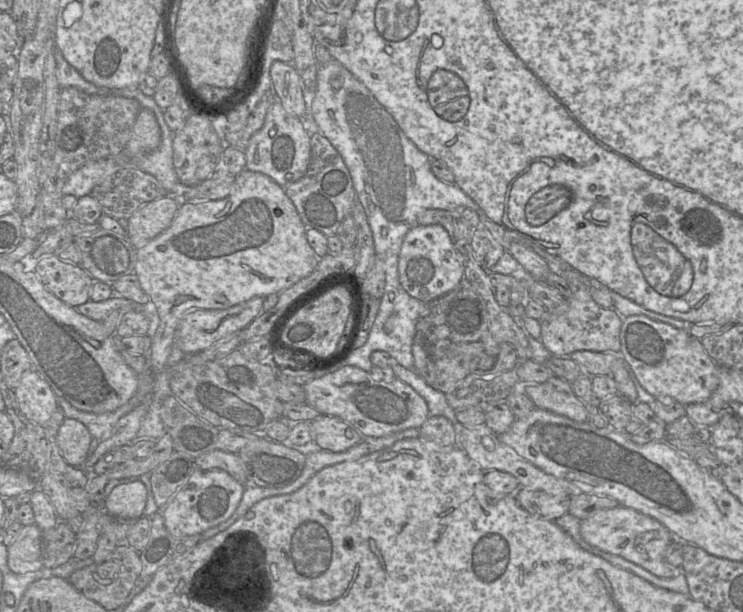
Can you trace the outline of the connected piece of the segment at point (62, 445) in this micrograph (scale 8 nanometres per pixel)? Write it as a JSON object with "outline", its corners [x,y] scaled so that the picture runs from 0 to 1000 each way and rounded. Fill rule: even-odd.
{"outline":[[[87,683],[77,706],[77,725],[86,752],[98,763],[109,763],[120,745],[124,712],[105,686]]]}

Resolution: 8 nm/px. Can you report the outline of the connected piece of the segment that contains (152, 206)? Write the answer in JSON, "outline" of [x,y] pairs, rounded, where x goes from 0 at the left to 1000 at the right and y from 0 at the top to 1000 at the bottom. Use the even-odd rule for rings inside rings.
{"outline":[[[221,320],[182,343],[171,359],[172,389],[182,407],[194,404],[222,377],[230,368],[240,340],[234,324]]]}

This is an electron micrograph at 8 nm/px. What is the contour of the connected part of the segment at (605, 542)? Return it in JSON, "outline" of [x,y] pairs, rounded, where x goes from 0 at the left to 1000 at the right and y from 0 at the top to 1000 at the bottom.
{"outline":[[[833,824],[802,835],[781,851],[781,873],[795,892],[836,908],[886,943],[904,944],[918,935],[918,925],[904,925],[895,913],[895,900],[907,882],[904,869],[890,853],[851,830]]]}

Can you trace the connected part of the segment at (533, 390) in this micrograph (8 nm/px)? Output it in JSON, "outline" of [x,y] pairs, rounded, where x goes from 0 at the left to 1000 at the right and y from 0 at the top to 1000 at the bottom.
{"outline":[[[744,614],[725,627],[708,627],[705,641],[723,667],[760,680],[775,690],[791,688],[789,660],[770,637],[770,626]]]}

